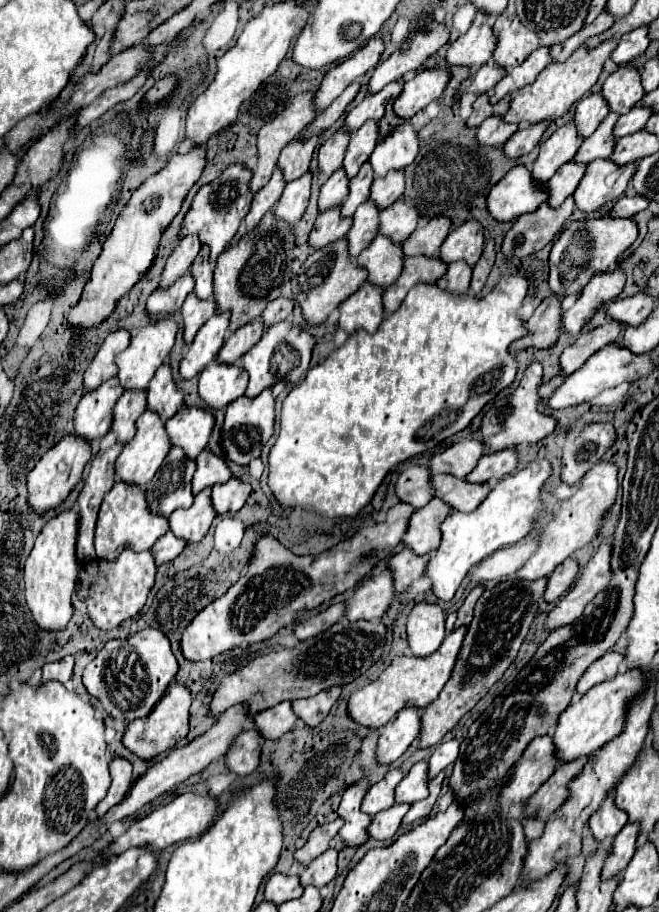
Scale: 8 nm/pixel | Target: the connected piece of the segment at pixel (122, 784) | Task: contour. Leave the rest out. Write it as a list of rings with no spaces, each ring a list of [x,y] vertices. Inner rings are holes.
[[[114,757],[110,761],[110,777],[112,777],[112,785],[110,785],[106,797],[94,809],[98,813],[98,817],[102,817],[110,807],[120,803],[124,799],[126,791],[132,787],[132,765],[130,765],[130,761],[126,761],[124,757]]]

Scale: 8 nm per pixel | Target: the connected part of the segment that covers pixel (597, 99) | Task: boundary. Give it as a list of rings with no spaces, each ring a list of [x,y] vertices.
[[[592,93],[588,97],[584,97],[578,107],[576,107],[576,115],[574,115],[574,123],[578,127],[578,133],[582,137],[588,137],[596,131],[596,127],[600,125],[600,121],[608,115],[608,107],[606,101],[602,99],[600,93]]]

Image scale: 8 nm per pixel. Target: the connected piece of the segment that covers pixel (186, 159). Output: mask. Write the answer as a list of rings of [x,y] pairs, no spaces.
[[[194,147],[194,151],[188,151],[186,155],[174,155],[160,173],[146,179],[132,193],[132,199],[116,219],[112,233],[102,245],[104,251],[92,267],[90,281],[84,285],[78,305],[68,315],[68,321],[74,329],[90,329],[104,323],[104,319],[114,311],[118,299],[126,295],[130,287],[134,287],[134,283],[142,279],[142,275],[146,275],[152,265],[152,259],[156,257],[162,233],[178,215],[184,197],[188,195],[190,187],[200,179],[204,165],[206,147]]]

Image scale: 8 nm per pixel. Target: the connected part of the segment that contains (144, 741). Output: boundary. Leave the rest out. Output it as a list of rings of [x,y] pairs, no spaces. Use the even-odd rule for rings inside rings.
[[[170,683],[170,687],[166,687],[162,699],[156,703],[154,711],[150,711],[150,715],[142,717],[142,719],[134,719],[124,737],[122,737],[122,743],[128,751],[132,751],[136,757],[140,759],[154,759],[156,755],[172,749],[178,741],[182,741],[186,735],[188,735],[188,709],[190,709],[190,703],[192,703],[192,695],[190,695],[190,689],[184,685],[184,683]]]

